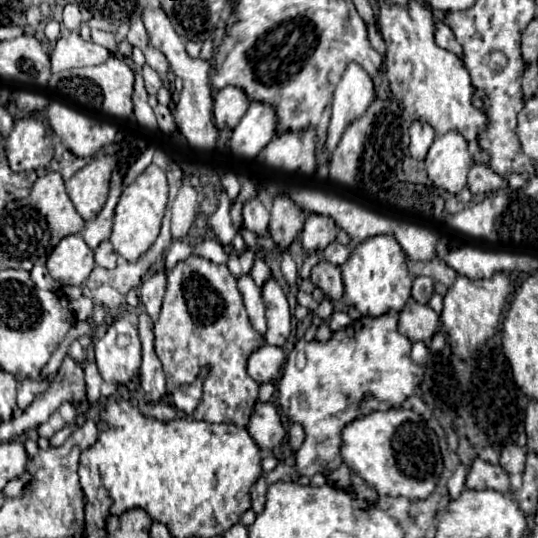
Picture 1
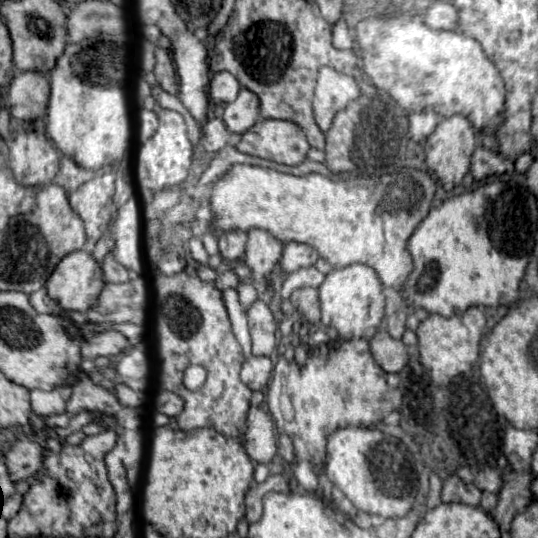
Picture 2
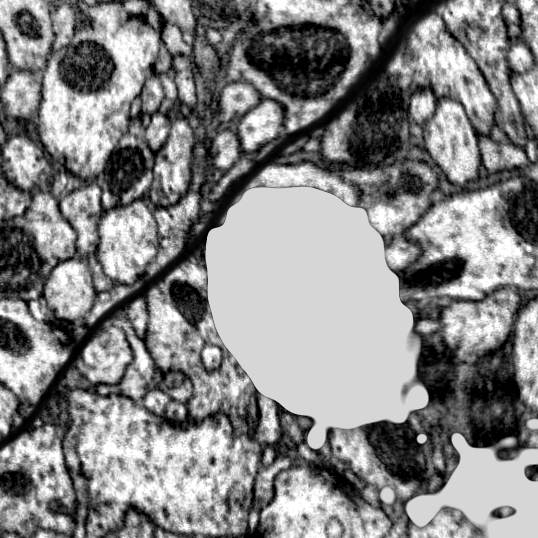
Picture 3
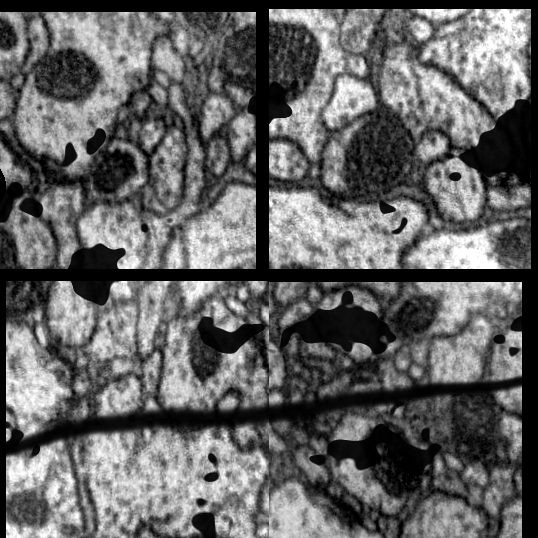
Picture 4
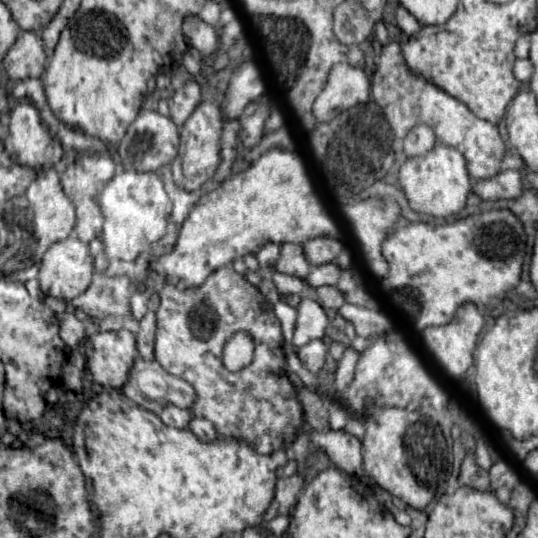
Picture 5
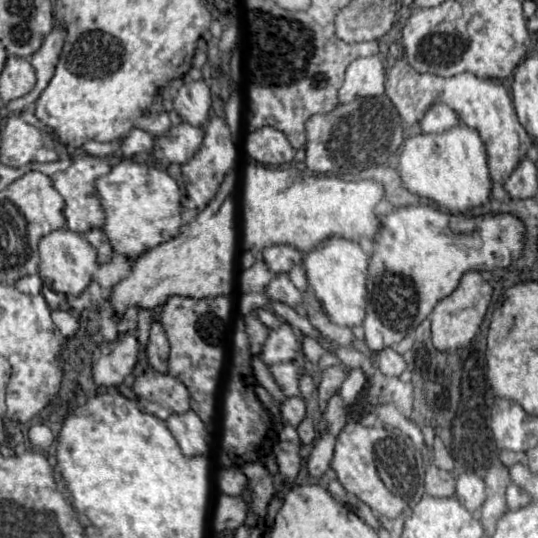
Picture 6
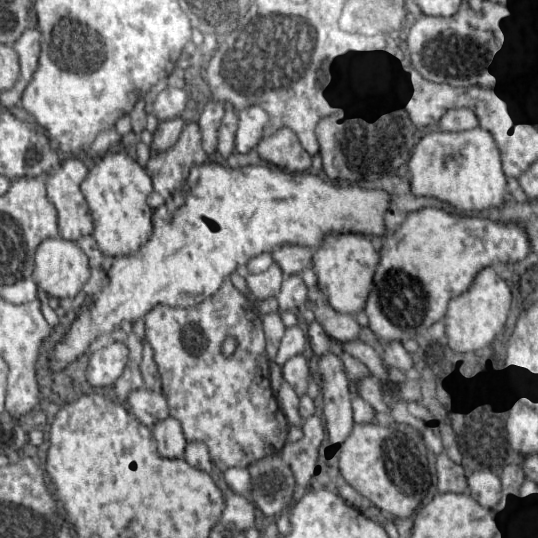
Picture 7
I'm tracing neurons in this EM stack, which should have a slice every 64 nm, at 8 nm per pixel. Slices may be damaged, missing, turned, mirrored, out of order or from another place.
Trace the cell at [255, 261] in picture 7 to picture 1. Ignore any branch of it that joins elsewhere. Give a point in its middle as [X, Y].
[255, 213]

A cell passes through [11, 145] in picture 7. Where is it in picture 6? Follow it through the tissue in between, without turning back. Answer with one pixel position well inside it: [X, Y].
[24, 145]

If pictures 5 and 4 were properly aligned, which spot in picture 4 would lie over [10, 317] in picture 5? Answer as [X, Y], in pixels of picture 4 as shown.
[21, 365]

